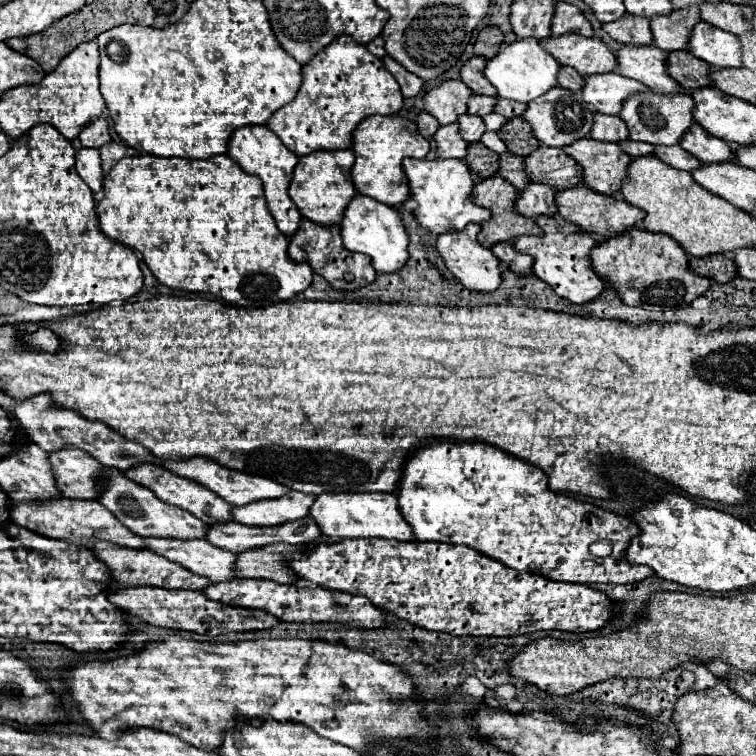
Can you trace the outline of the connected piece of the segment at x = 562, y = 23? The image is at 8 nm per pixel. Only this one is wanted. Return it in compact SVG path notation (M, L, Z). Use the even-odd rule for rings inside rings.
M556 2L556 14L552 18L552 36L572 34L572 32L582 36L594 36L594 30L590 22L584 18L582 10L566 2Z

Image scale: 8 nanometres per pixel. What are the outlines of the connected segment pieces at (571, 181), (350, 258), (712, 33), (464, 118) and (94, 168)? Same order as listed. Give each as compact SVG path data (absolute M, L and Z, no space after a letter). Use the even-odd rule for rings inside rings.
M540 146L530 156L524 158L524 172L532 182L544 182L548 172L554 172L560 168L568 168L570 174L568 174L568 182L564 182L564 184L556 182L556 186L574 186L574 184L582 182L580 166L574 162L574 158L564 154L562 148Z
M302 218L296 234L290 236L288 256L294 262L308 262L312 270L322 278L326 278L326 282L336 290L356 290L370 284L376 278L376 270L372 268L370 258L366 254L350 252L344 248L338 226L320 226Z
M700 20L690 34L688 52L702 58L714 68L738 68L742 66L742 52L738 38L726 30L714 28Z
M462 114L458 118L458 128L460 128L460 136L466 142L478 142L480 136L484 134L484 122L478 116L470 116L470 114Z
M80 148L76 152L76 170L82 176L82 180L94 192L98 192L102 188L104 172L100 168L100 154L98 154L98 150L94 150L94 148Z

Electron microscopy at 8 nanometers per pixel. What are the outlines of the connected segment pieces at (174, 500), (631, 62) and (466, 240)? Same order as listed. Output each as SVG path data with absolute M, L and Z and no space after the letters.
M146 462L146 464L140 464L138 468L128 468L124 472L124 476L130 478L130 480L134 480L136 484L142 484L142 486L150 488L166 504L182 508L182 510L188 510L190 514L194 514L196 518L200 518L204 524L210 524L210 522L216 524L216 522L228 522L228 520L232 520L230 518L230 504L226 504L226 500L214 496L214 492L210 492L208 488L202 488L200 484L196 484L192 480L186 480L182 476L174 476L174 472L166 470L164 466L156 466L152 462Z
M620 44L620 50L616 56L618 56L620 74L646 84L652 92L656 94L686 92L666 72L668 52L654 48L654 44L638 46L638 48L634 48L634 44Z
M468 224L462 232L450 232L450 234L440 234L436 240L438 254L442 256L446 268L458 278L458 282L468 288L468 290L478 290L478 292L492 292L500 286L500 270L498 270L498 260L496 256L478 244L476 234L480 226L478 224Z

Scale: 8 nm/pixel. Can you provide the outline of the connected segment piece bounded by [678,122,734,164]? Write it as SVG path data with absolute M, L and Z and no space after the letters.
M696 122L686 130L682 140L678 142L680 148L690 152L692 156L700 158L702 164L712 164L712 162L726 162L732 160L732 148L728 142L718 140L716 136L710 136L702 126Z

